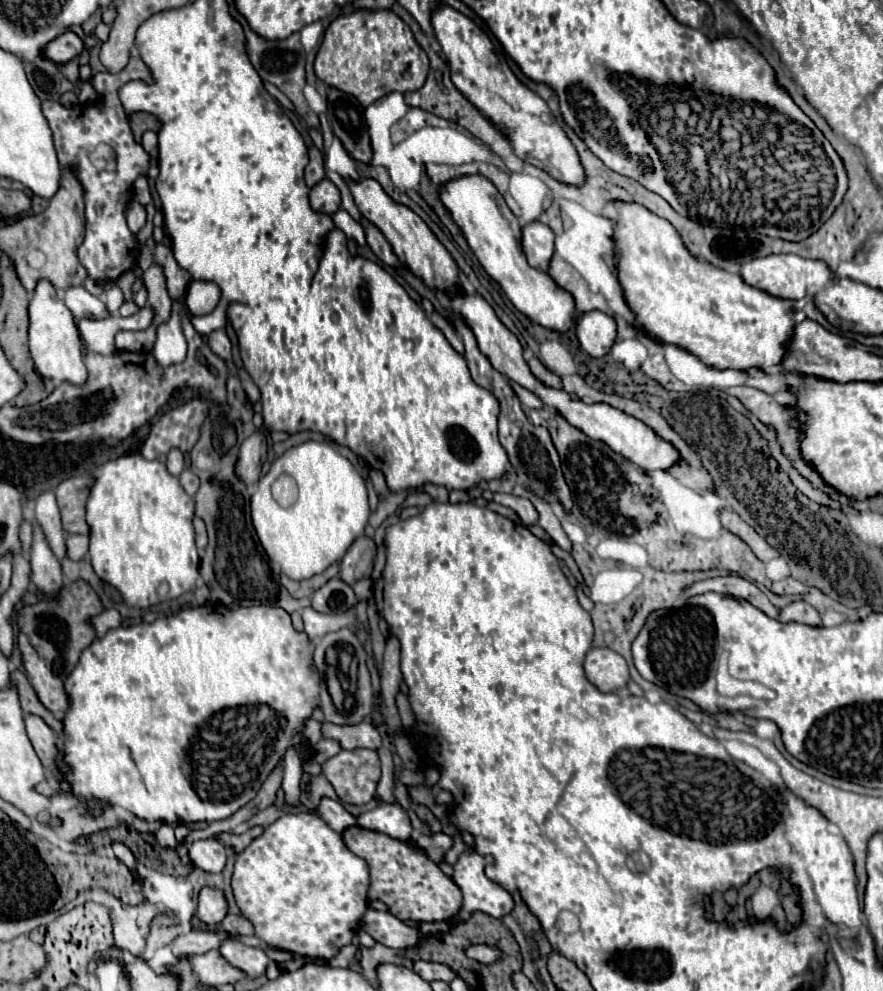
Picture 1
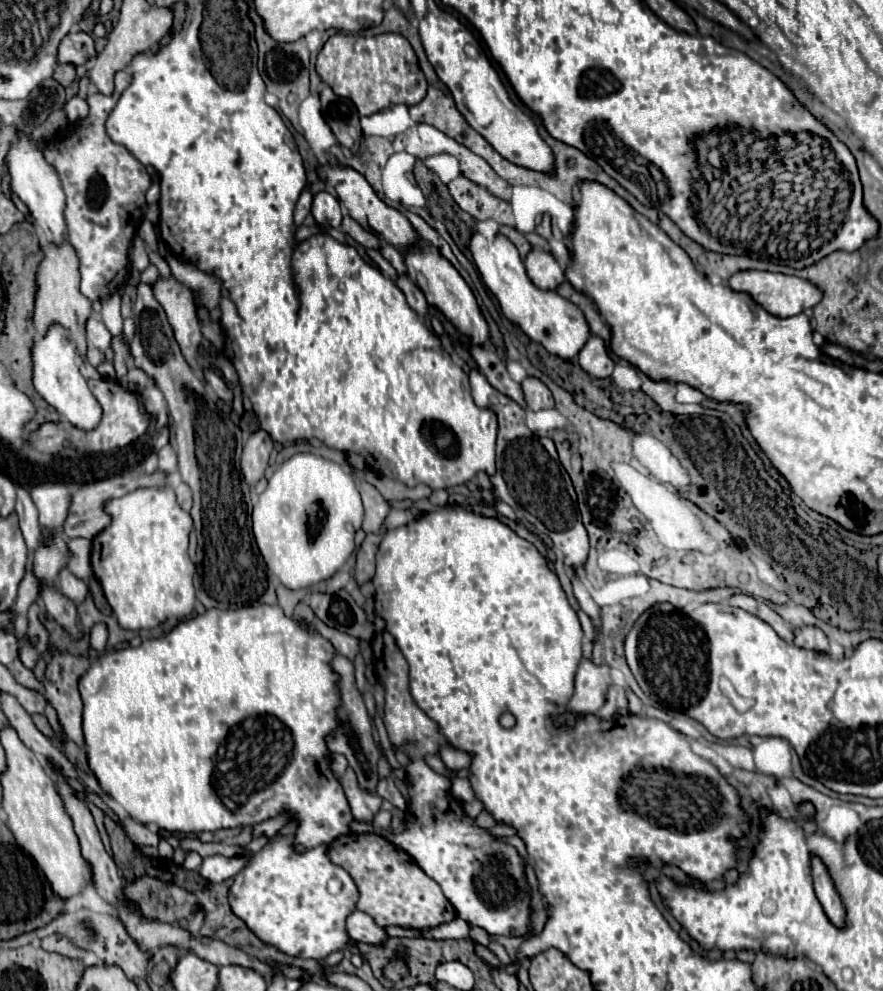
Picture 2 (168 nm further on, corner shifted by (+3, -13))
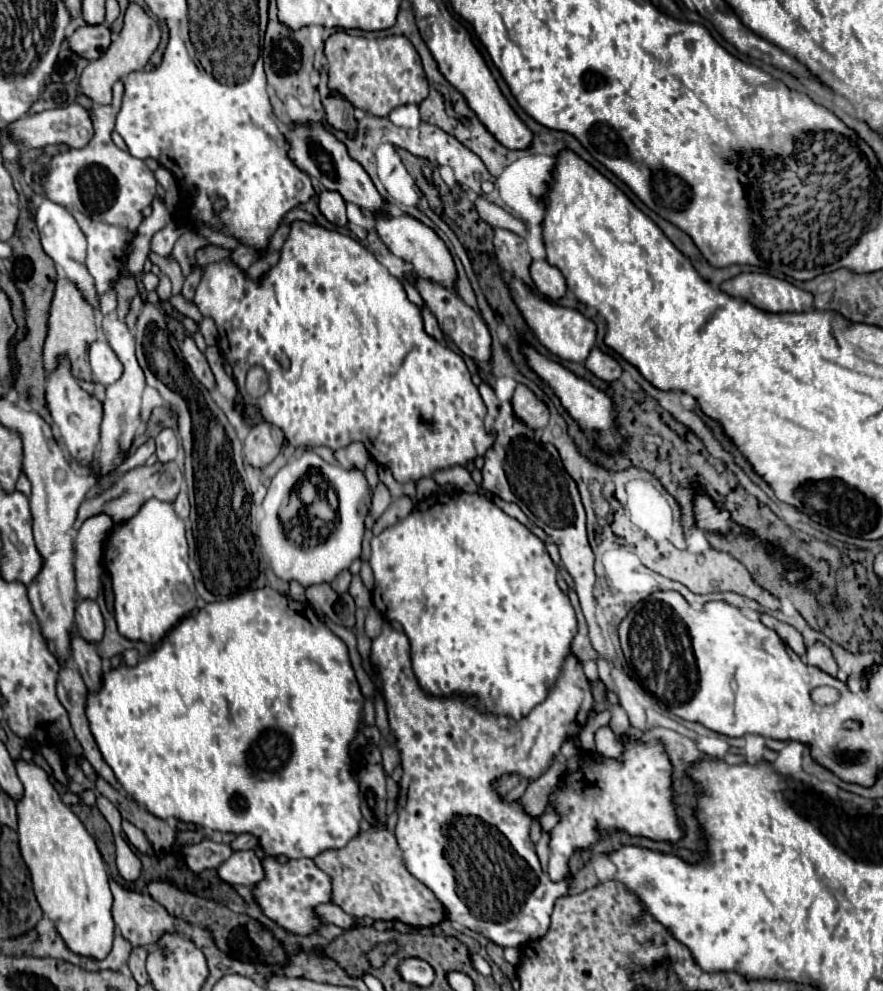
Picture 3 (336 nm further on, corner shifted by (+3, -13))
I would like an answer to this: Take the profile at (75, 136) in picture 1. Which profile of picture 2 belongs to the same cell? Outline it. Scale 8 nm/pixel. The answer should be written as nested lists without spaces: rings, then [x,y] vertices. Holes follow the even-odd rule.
[[[126,70],[118,72],[114,94],[89,97],[88,118],[84,118],[78,126],[74,126],[74,130],[66,138],[48,144],[48,148],[44,150],[46,160],[58,170],[60,180],[62,180],[62,188],[66,194],[66,214],[64,216],[66,216],[66,224],[68,224],[68,240],[80,258],[80,274],[82,274],[80,290],[88,300],[102,300],[108,294],[120,290],[120,286],[126,282],[128,270],[130,270],[128,248],[130,248],[132,238],[136,236],[140,212],[146,206],[144,194],[146,194],[148,186],[152,184],[146,168],[124,146],[112,142],[110,136],[106,134],[106,120],[108,120],[112,108],[116,106],[120,94],[126,90],[126,86],[130,86],[130,82],[132,82],[130,72],[126,72]]]

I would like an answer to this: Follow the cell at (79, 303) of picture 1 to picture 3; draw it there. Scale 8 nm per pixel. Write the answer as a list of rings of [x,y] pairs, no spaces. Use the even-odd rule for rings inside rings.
[[[96,340],[90,346],[90,368],[96,382],[108,386],[122,376],[122,362],[104,340]]]

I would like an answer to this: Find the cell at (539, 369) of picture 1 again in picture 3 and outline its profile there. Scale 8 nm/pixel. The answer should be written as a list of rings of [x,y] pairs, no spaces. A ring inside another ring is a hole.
[[[518,384],[512,396],[512,412],[518,420],[522,420],[528,428],[538,430],[548,424],[548,408],[540,402],[534,392],[530,392],[524,384]]]

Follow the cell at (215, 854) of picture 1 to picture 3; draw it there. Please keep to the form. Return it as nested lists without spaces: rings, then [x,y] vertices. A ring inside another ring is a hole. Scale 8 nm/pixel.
[[[240,850],[234,852],[220,868],[218,874],[224,882],[236,886],[256,886],[262,878],[264,878],[264,870],[262,870],[262,862],[256,856],[254,850]]]

